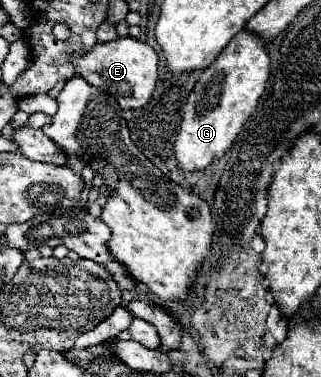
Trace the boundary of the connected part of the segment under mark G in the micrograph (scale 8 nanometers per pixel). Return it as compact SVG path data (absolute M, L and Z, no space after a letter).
M243 29L229 41L219 57L203 69L201 79L195 83L183 107L181 131L175 141L175 157L183 171L201 171L213 159L225 155L245 121L257 109L259 97L263 95L269 79L269 67L271 61L265 41Z

